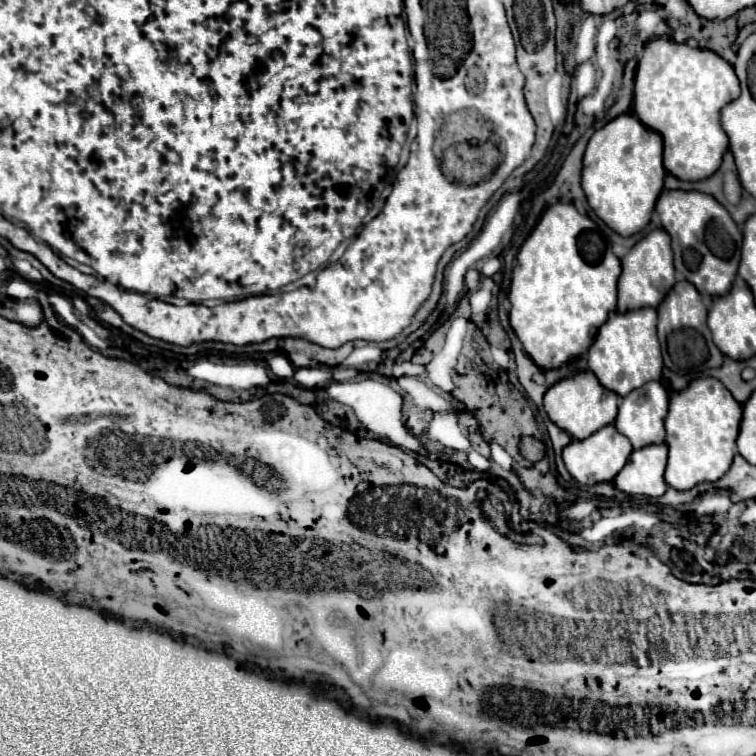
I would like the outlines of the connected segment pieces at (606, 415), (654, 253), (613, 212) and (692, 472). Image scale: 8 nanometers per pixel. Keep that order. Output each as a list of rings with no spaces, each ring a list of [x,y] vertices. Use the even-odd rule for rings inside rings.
[[[580,371],[558,381],[558,385],[554,385],[554,389],[550,389],[550,393],[546,393],[544,397],[544,409],[548,417],[574,439],[586,439],[600,427],[614,423],[618,403],[620,397],[616,393],[610,393],[610,389],[606,389],[590,371]]]
[[[652,229],[646,233],[624,257],[622,275],[618,279],[618,311],[630,311],[640,307],[658,307],[676,281],[670,235],[664,229]]]
[[[622,113],[602,129],[594,131],[582,159],[582,189],[594,213],[616,233],[634,235],[642,231],[664,189],[662,137],[636,115]]]
[[[714,377],[692,379],[686,389],[674,393],[664,421],[668,445],[668,467],[664,473],[666,483],[684,491],[702,481],[718,481],[730,469],[740,419],[742,405],[734,401],[732,393]]]

